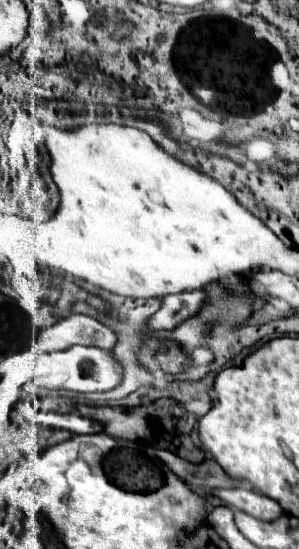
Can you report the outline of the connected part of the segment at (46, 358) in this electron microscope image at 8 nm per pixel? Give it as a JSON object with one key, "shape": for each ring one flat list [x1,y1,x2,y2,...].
{"shape":[[71,346,61,352,43,354,37,364,37,374,45,388,57,386,73,392,105,392,123,382,123,366,117,356,111,350,101,350,97,346]]}

